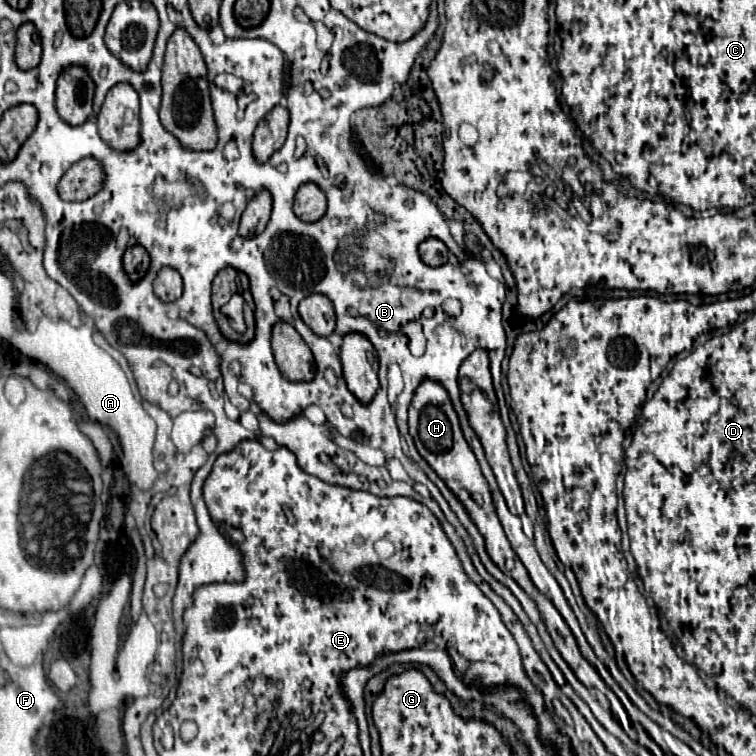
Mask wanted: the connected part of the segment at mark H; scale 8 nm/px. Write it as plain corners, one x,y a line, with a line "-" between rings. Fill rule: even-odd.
425,380
417,388
413,402
409,406
409,434
415,438
415,446
417,446
419,454
429,462
429,466
437,472
437,476
447,484
447,488
465,506
469,518
475,522
481,536
485,538
487,554
491,556
491,560
505,574
509,574
517,554
513,552
513,548
511,548
511,544
503,532
503,526
497,518
497,512
495,512
495,506
491,500
489,484
481,474
481,468
477,464
475,454
471,452
469,444
463,438
463,432
459,428
459,420
457,420
457,414
453,410
453,404
451,404
451,400
449,400
449,396
441,384

